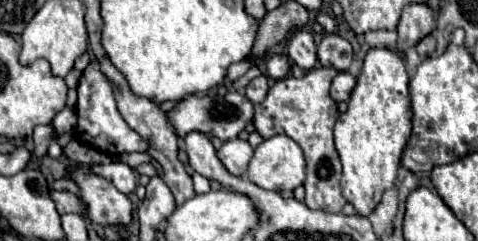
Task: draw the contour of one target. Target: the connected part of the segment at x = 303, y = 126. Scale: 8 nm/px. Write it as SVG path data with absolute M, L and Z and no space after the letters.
M313 68L303 78L283 78L277 80L271 88L267 98L255 106L253 124L257 132L263 138L271 138L277 134L287 134L293 138L307 160L307 178L303 182L305 186L305 204L309 208L321 208L327 212L341 212L347 200L341 194L341 162L333 146L333 126L337 122L337 102L329 96L329 84L333 76L339 72L333 72L333 68Z

